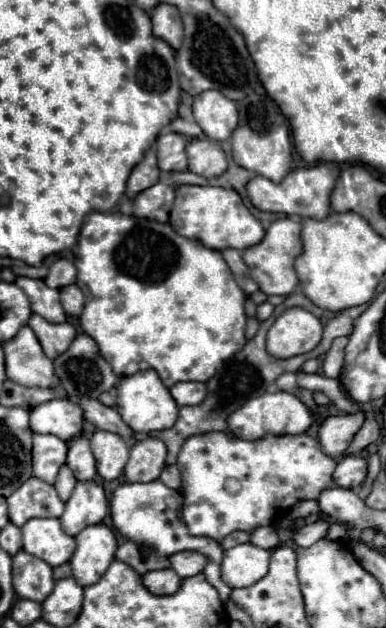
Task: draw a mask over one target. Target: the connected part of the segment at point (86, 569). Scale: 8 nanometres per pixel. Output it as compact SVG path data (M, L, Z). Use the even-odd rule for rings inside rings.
M93 524L79 532L75 540L77 550L69 560L73 576L75 580L79 580L81 586L95 584L103 576L103 572L107 572L109 564L115 560L115 532L105 524Z

